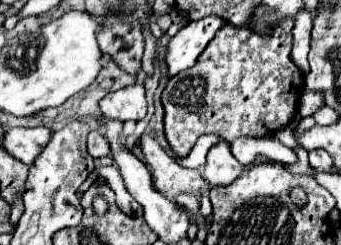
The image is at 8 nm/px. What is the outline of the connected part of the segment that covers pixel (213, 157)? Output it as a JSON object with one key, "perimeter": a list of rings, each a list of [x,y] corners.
{"perimeter":[[[219,142],[207,152],[207,162],[201,178],[205,176],[205,182],[209,182],[209,186],[229,186],[243,172],[245,172],[245,166],[237,162],[227,142]]]}

